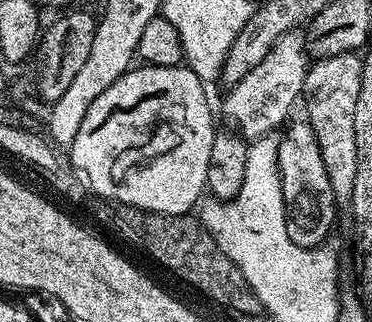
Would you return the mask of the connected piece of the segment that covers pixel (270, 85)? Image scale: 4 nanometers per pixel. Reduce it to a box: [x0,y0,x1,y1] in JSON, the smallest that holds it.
[225,29,312,141]

